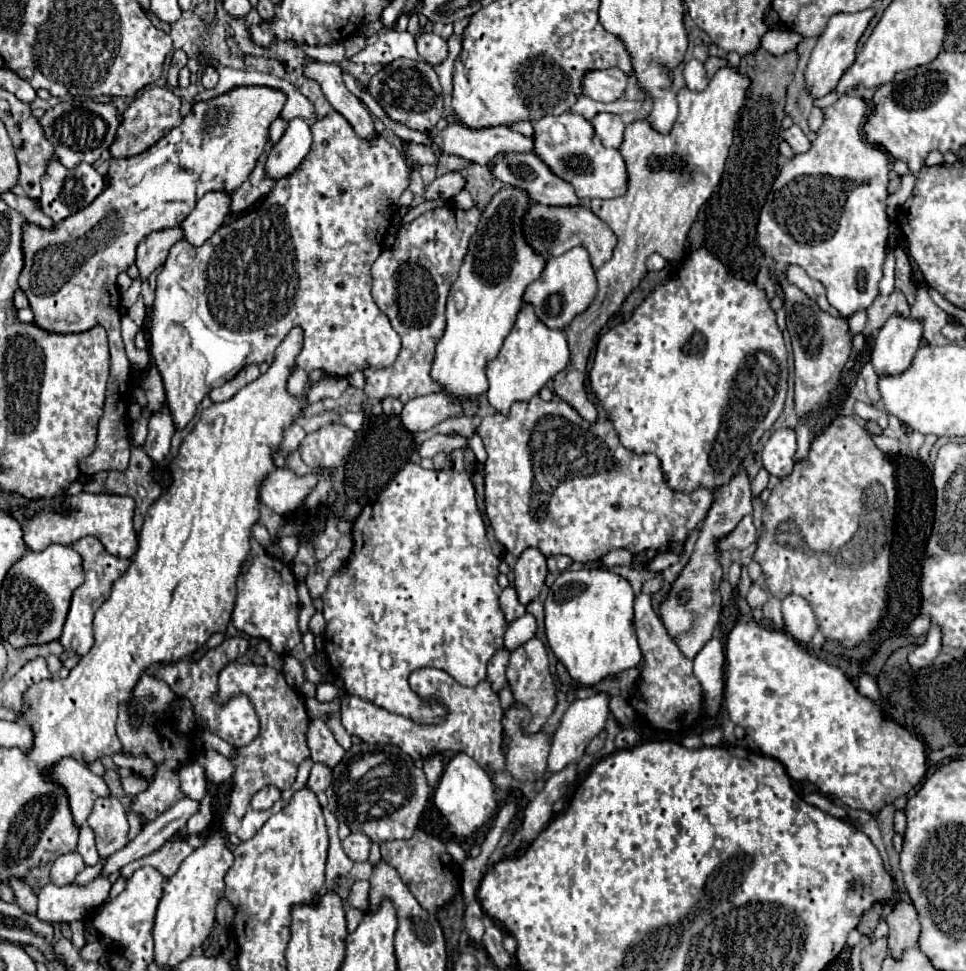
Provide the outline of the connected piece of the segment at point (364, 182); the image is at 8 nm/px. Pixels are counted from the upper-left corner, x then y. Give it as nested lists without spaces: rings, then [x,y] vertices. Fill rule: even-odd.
[[[339,112],[311,124],[311,132],[311,150],[291,176],[277,180],[261,202],[227,220],[203,246],[193,248],[187,240],[179,240],[157,276],[149,352],[163,376],[177,428],[183,428],[195,416],[197,404],[211,388],[223,386],[247,364],[271,364],[275,348],[293,326],[305,330],[297,370],[287,384],[295,396],[303,394],[307,376],[315,368],[347,376],[355,370],[387,368],[399,354],[399,334],[371,298],[371,264],[383,250],[385,230],[391,226],[395,208],[399,208],[399,196],[409,186],[405,158],[381,136],[375,138],[375,144],[359,140]],[[185,332],[191,338],[187,346]]]

